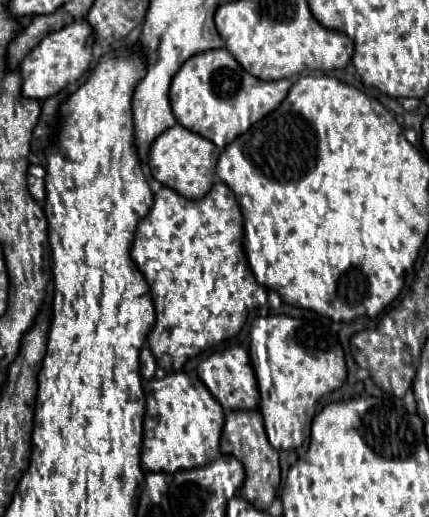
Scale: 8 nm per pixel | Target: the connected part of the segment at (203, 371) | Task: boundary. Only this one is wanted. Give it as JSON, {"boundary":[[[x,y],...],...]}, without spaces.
{"boundary":[[[230,347],[222,353],[212,353],[198,365],[198,377],[224,409],[258,409],[260,393],[248,351],[244,347]]]}

